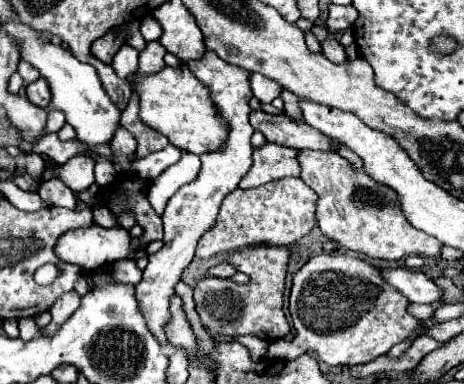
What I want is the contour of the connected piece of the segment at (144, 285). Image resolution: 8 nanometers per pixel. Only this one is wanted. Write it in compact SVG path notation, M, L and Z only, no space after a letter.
M211 51L205 53L203 61L189 61L187 67L209 89L209 97L211 97L215 109L219 111L221 121L227 125L229 131L227 131L225 143L217 151L207 151L207 153L199 155L199 159L201 159L199 175L191 183L183 185L167 201L165 211L161 215L163 227L165 227L165 237L163 237L165 245L157 253L149 255L149 265L143 271L143 279L135 287L135 297L139 303L139 309L143 311L141 315L145 317L147 327L151 329L151 335L155 335L155 339L161 345L169 345L165 327L171 321L171 313L169 313L171 297L175 295L175 285L181 281L183 269L195 257L197 241L201 239L203 233L207 233L215 225L223 199L231 191L237 189L239 181L243 179L243 175L247 175L247 171L251 169L251 163L253 163L253 157L251 157L253 155L253 147L251 147L253 129L249 125L249 111L251 111L249 99L253 97L253 93L249 87L249 73L245 69L225 63Z

